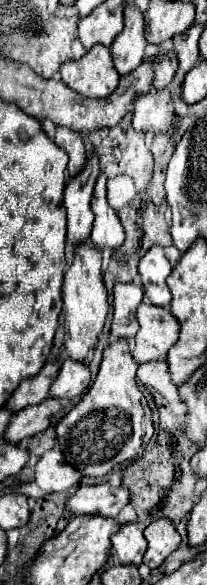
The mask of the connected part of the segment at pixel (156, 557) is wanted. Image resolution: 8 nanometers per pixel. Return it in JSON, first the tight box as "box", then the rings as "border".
{"box":[144,519,180,569],"border":[[[158,519],[152,521],[146,529],[144,529],[144,537],[148,541],[148,551],[144,555],[144,563],[150,569],[156,569],[162,565],[162,561],[178,549],[180,545],[180,535],[174,529],[170,519]]]}

